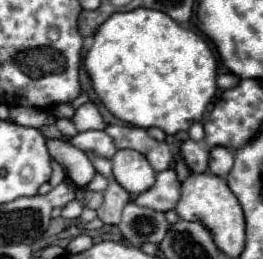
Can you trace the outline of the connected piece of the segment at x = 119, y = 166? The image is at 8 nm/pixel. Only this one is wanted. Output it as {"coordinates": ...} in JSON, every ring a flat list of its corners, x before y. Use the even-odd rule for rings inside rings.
{"coordinates":[[116,150,112,156,112,172,116,182,130,194,142,194,154,184,154,168,136,150]]}

